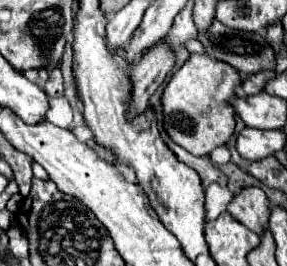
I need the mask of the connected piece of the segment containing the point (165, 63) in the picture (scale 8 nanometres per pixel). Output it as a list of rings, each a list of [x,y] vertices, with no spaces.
[[[165,41],[151,47],[137,65],[133,65],[133,105],[129,105],[129,117],[147,109],[149,97],[165,81],[165,75],[175,65],[175,53]]]

